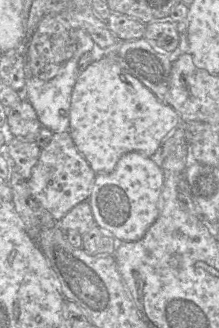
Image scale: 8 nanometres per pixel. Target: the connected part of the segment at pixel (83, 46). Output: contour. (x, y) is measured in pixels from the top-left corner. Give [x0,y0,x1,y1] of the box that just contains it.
[23,29,95,133]

